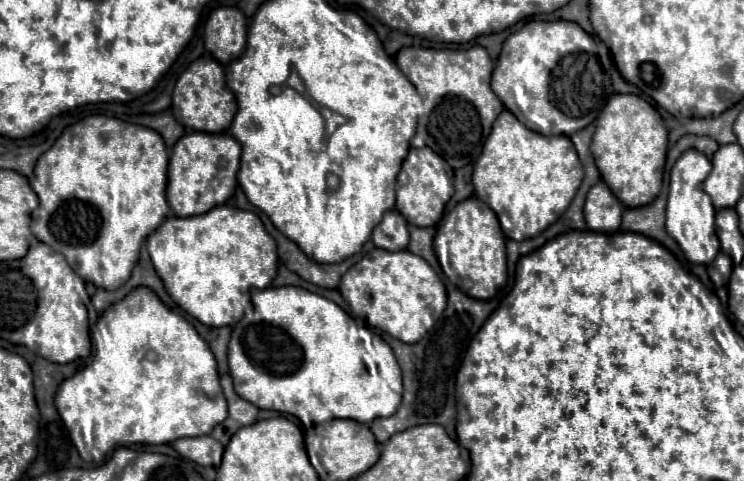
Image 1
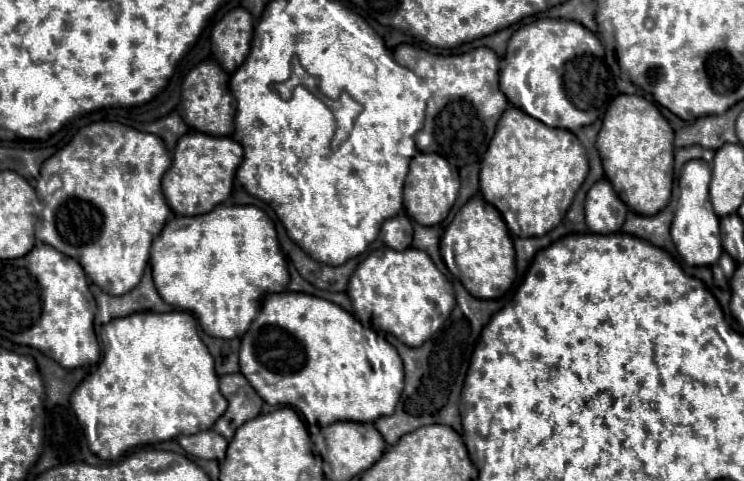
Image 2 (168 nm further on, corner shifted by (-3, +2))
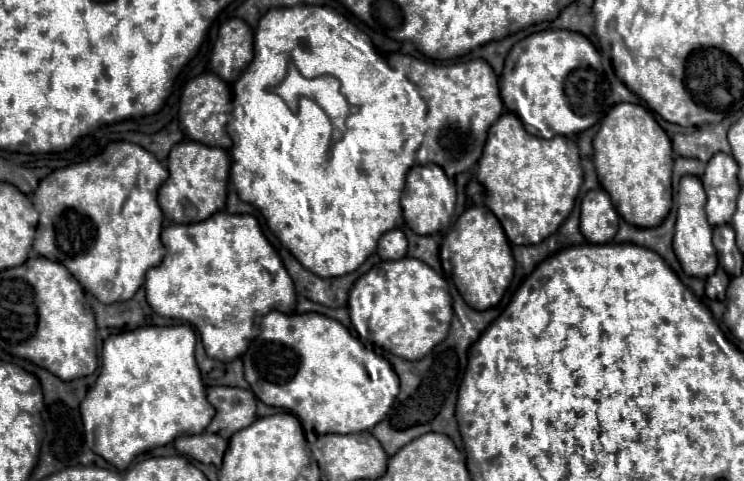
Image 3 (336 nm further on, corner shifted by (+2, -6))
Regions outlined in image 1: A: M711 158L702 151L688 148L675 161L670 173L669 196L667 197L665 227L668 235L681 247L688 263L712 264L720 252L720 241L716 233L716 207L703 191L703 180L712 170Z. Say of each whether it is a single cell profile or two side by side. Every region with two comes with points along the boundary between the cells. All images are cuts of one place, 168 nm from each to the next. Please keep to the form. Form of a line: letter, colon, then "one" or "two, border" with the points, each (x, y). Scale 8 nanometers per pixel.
A: one

